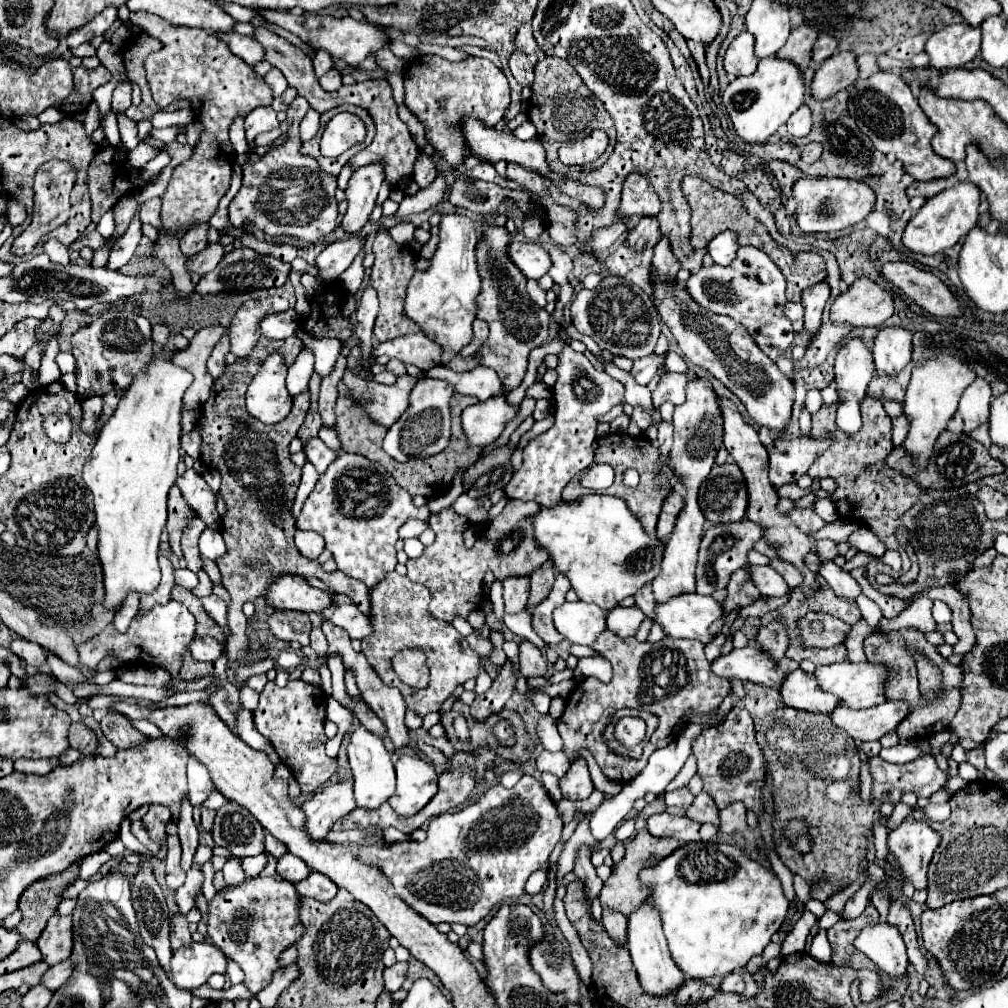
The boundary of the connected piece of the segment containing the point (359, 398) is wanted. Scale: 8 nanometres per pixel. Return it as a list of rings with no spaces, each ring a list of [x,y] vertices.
[[[355,346],[351,348],[343,382],[351,388],[351,398],[355,402],[365,402],[371,418],[387,428],[401,418],[401,414],[407,410],[411,390],[419,380],[425,378],[425,372],[421,372],[419,376],[405,374],[405,376],[399,376],[395,384],[383,386],[383,384],[377,384],[373,378],[369,380],[359,378],[357,374],[359,370],[361,370],[361,350],[359,346]]]

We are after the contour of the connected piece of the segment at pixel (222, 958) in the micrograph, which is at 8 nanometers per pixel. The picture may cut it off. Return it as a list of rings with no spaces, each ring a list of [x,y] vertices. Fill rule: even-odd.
[[[209,942],[179,948],[171,960],[173,982],[181,990],[193,990],[209,980],[211,974],[225,974],[227,956]]]

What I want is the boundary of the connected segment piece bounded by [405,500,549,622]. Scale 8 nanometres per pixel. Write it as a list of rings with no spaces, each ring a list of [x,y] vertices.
[[[523,500],[507,502],[505,510],[479,534],[473,548],[465,548],[465,544],[463,544],[463,532],[469,528],[469,520],[465,516],[459,516],[453,508],[445,508],[437,514],[429,516],[429,526],[435,532],[435,542],[431,546],[425,546],[425,550],[419,558],[407,560],[405,566],[407,566],[409,580],[425,584],[429,588],[429,592],[431,592],[429,612],[433,618],[451,622],[455,616],[467,618],[471,610],[479,608],[481,600],[483,600],[483,576],[487,570],[491,570],[495,574],[495,578],[499,578],[499,580],[505,580],[509,576],[529,576],[535,568],[539,568],[549,558],[547,550],[535,542],[535,532],[533,532],[533,526],[529,522],[529,518],[533,518],[539,512],[539,508],[541,506],[535,502],[523,502]]]

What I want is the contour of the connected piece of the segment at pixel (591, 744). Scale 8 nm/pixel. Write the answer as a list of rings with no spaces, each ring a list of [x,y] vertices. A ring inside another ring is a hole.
[[[605,630],[591,648],[613,664],[613,678],[611,682],[601,682],[597,678],[585,678],[579,682],[567,698],[567,708],[557,720],[557,728],[571,762],[575,760],[575,750],[589,748],[603,774],[621,784],[633,780],[647,766],[647,758],[653,750],[671,744],[693,714],[711,714],[731,690],[727,678],[711,674],[711,664],[703,654],[705,644],[699,640],[665,636],[661,642],[651,644],[635,638],[619,638],[617,634],[611,634],[611,630]],[[621,708],[647,710],[659,718],[657,734],[645,744],[641,758],[623,758],[607,748],[603,732],[611,722],[611,716]]]

